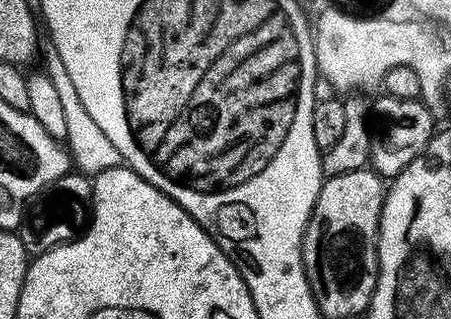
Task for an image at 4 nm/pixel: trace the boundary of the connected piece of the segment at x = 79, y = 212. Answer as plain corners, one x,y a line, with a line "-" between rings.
69,171
54,179
28,202
20,220
18,236
24,249
32,257
41,257
59,245
77,241
92,224
93,182
79,171

